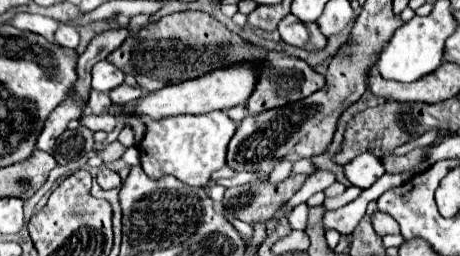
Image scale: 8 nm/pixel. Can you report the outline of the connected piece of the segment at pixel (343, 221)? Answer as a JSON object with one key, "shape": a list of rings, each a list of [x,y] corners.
{"shape":[[[384,173],[372,187],[364,189],[358,199],[350,201],[348,205],[344,205],[340,209],[326,211],[324,213],[324,227],[326,229],[336,229],[342,235],[352,233],[354,227],[358,225],[358,221],[364,217],[368,203],[372,199],[380,197],[380,193],[384,193],[384,189],[390,189],[390,185],[400,185],[400,181],[408,181],[408,177],[412,177],[412,173],[400,173],[400,175]]]}

